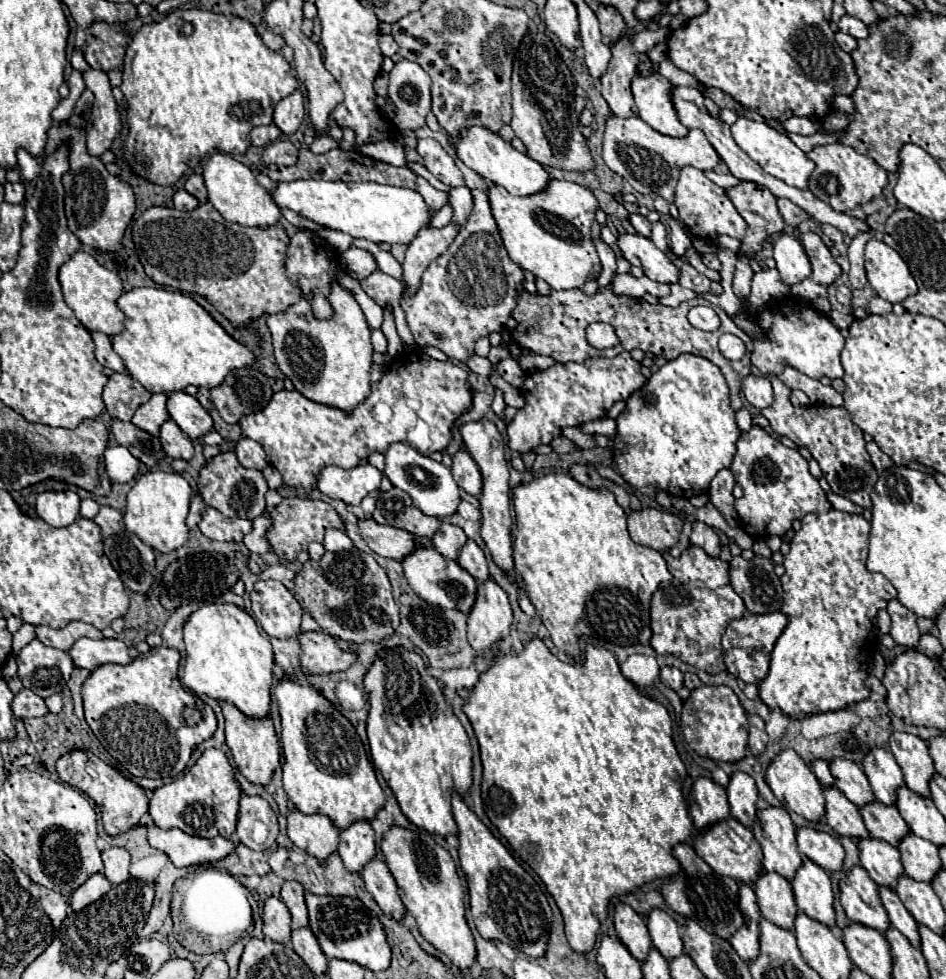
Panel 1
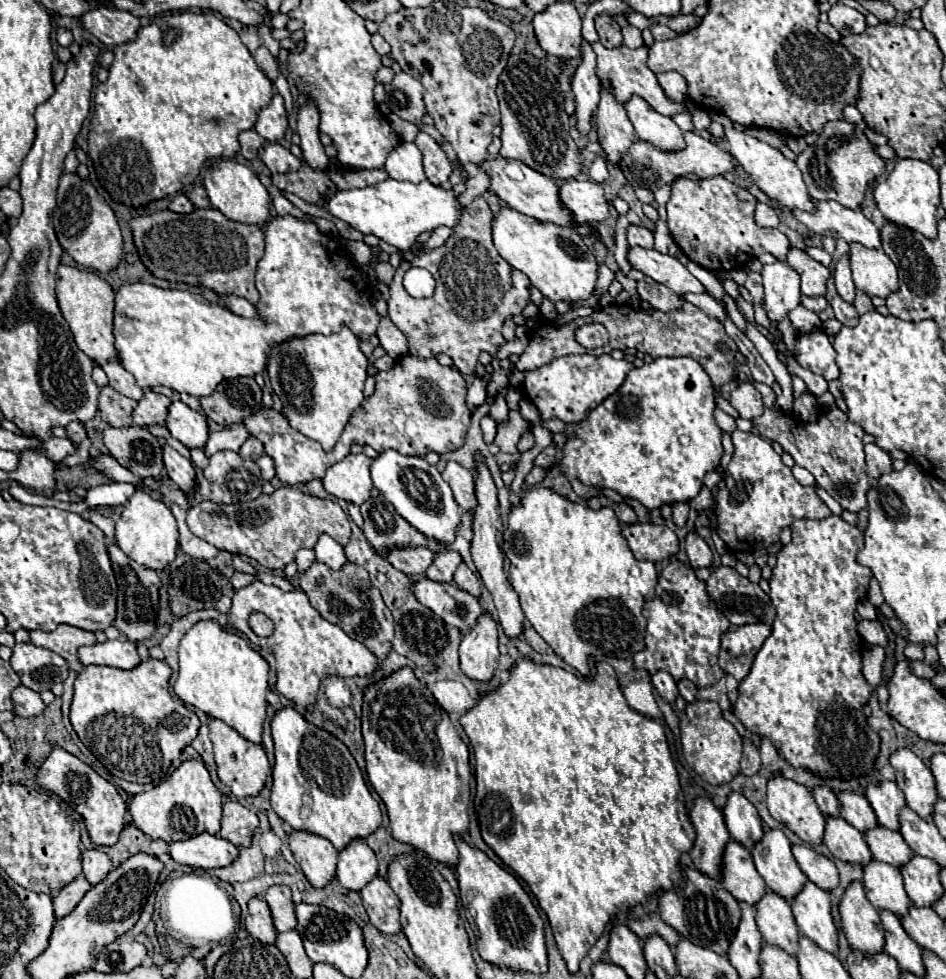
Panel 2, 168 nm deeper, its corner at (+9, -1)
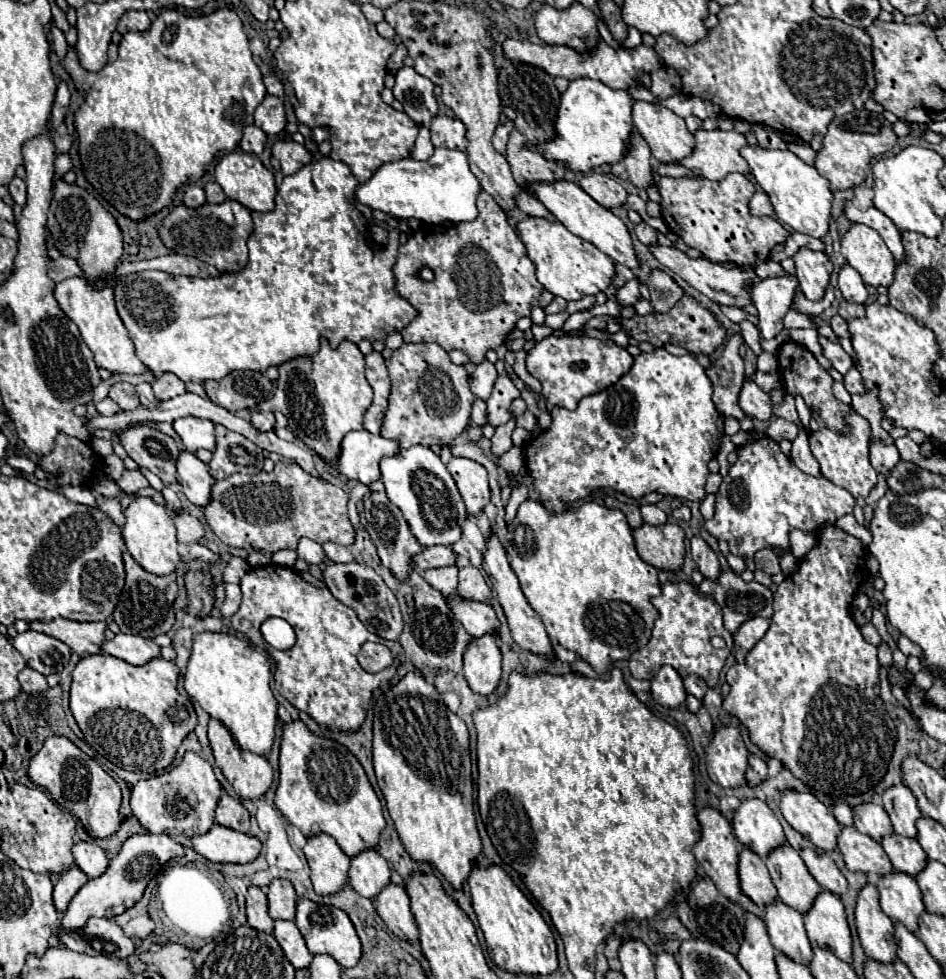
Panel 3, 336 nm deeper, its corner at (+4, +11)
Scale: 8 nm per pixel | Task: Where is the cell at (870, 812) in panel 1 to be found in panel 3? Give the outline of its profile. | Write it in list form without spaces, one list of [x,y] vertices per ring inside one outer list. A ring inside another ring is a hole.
[[[893,832],[889,836],[883,836],[881,846],[885,854],[889,856],[895,870],[915,876],[919,870],[925,868],[927,856],[915,838],[907,838],[907,836]]]

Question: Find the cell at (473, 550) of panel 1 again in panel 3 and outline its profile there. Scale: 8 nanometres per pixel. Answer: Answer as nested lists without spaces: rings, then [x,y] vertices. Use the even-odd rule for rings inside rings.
[[[459,558],[459,586],[457,586],[457,596],[467,598],[467,600],[479,600],[485,602],[491,598],[491,590],[485,584],[483,574],[469,564],[469,560]]]

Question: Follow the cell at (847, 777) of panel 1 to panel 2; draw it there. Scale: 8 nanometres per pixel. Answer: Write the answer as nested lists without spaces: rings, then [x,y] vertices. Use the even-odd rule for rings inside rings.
[[[842,792],[838,796],[838,802],[840,802],[840,816],[850,826],[854,826],[858,832],[864,834],[864,832],[868,832],[868,830],[872,830],[872,828],[878,826],[876,814],[874,814],[870,802],[864,796]]]

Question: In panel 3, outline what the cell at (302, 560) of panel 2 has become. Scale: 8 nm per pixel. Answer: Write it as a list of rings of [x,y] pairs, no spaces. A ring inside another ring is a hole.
[[[301,538],[299,546],[297,546],[297,554],[301,560],[305,560],[307,564],[321,564],[325,560],[325,552],[321,548],[321,544],[317,544],[315,540],[309,538]]]

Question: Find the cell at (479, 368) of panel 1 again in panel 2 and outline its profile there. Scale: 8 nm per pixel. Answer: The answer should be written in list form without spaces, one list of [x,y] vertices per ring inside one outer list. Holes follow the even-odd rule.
[[[482,376],[482,378],[474,378],[474,384],[468,388],[468,396],[466,396],[466,402],[468,402],[468,408],[474,412],[484,400],[486,400],[486,384],[488,384],[490,376]]]

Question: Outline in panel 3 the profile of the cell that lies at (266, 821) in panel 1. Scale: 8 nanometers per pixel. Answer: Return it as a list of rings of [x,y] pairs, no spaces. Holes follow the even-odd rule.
[[[223,792],[219,806],[215,810],[215,822],[247,834],[249,832],[249,818],[251,818],[249,810],[241,804],[239,798],[233,798],[227,792]]]

